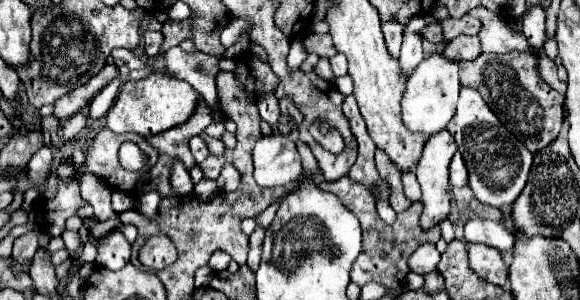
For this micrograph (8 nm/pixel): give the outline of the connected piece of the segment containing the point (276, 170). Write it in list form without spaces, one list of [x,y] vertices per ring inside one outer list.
[[[280,134],[262,136],[252,152],[254,178],[261,187],[289,186],[302,174],[296,144]]]

